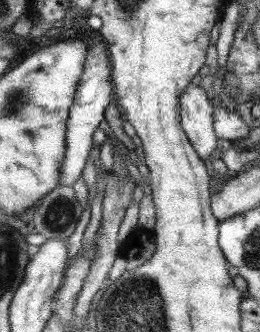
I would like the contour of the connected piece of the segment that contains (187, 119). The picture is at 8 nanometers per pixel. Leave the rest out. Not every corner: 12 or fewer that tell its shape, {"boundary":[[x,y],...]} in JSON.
{"boundary":[[194,82],[181,126],[204,162],[216,148],[214,111]]}

